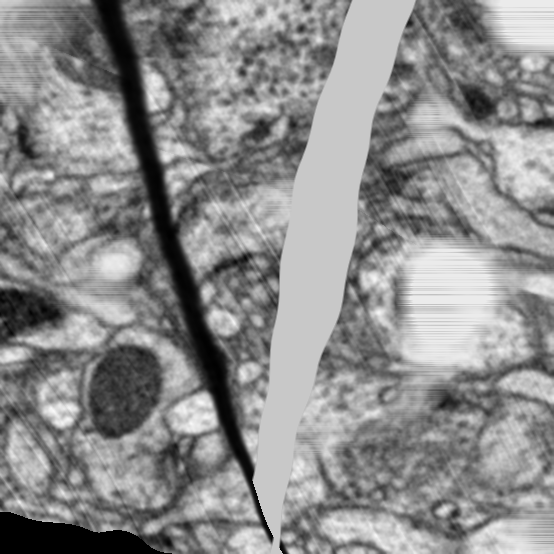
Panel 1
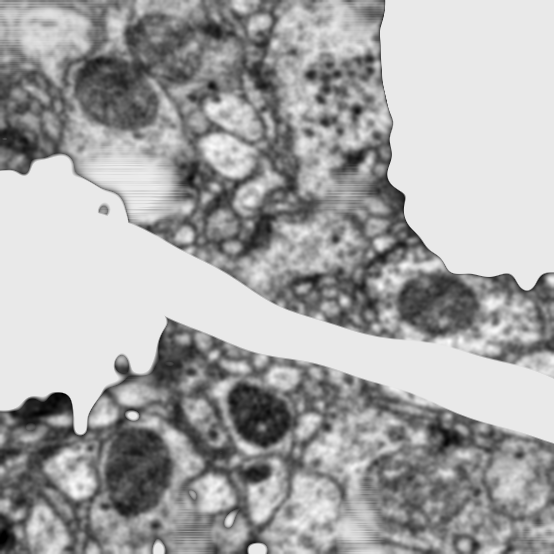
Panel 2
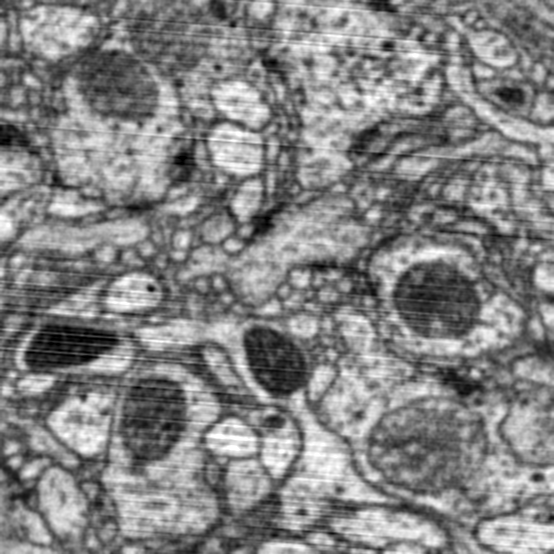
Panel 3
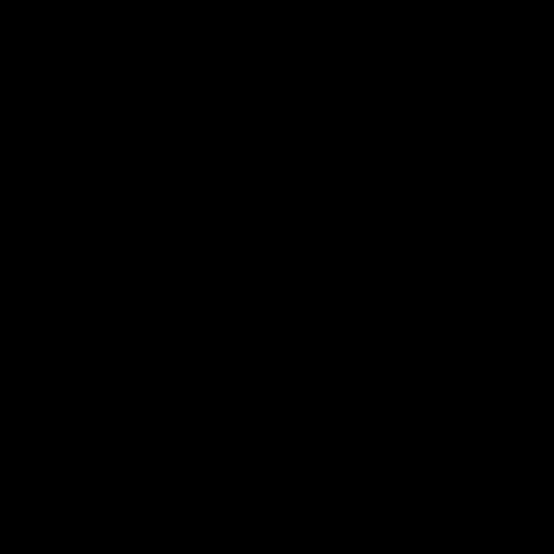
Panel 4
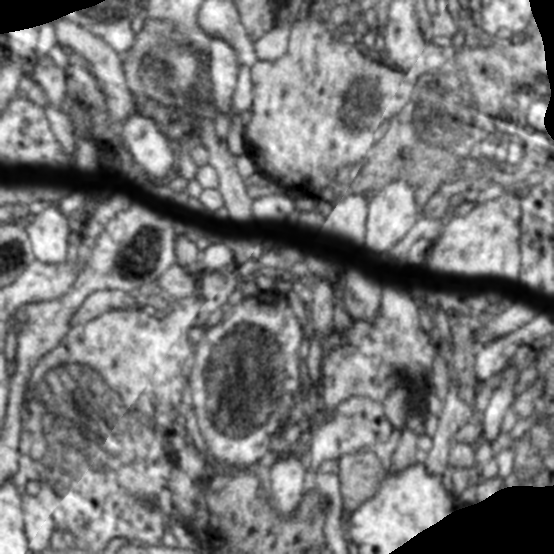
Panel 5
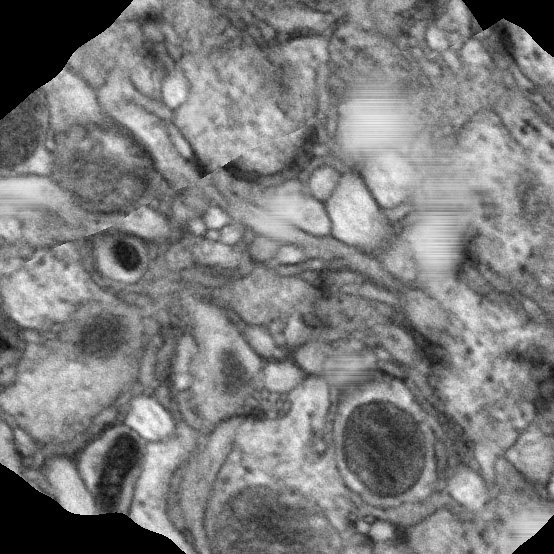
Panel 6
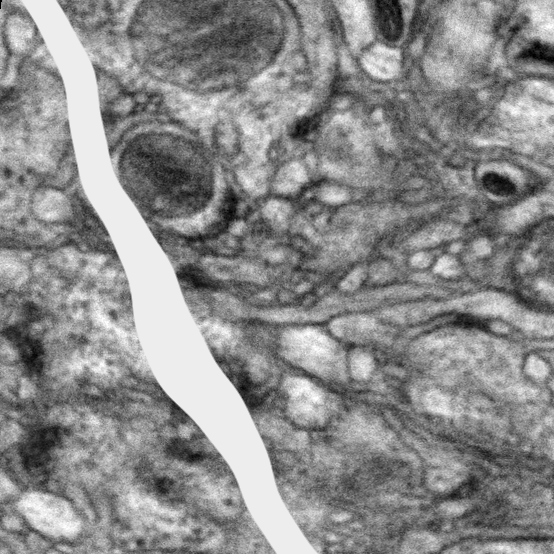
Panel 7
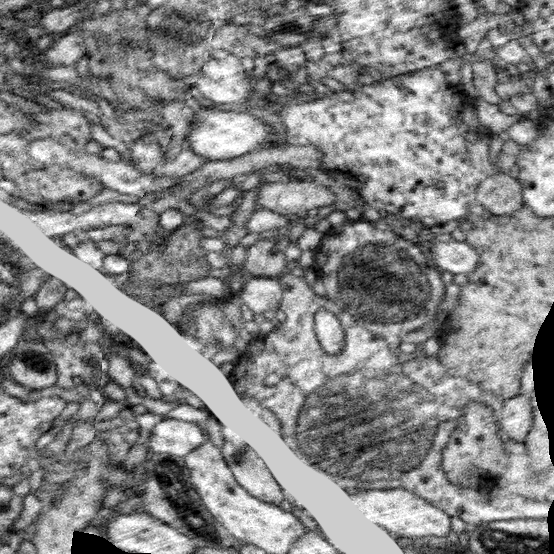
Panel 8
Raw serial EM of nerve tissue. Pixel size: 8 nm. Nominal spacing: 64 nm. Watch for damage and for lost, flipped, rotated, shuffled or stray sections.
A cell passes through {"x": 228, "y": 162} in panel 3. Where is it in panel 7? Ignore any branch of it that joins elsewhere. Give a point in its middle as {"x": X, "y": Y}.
{"x": 310, "y": 349}

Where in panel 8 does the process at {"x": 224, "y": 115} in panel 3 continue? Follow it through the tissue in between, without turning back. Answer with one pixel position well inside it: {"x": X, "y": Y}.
{"x": 219, "y": 76}

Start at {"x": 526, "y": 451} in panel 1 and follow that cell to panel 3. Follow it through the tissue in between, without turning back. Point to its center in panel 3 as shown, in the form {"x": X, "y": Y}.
{"x": 532, "y": 426}

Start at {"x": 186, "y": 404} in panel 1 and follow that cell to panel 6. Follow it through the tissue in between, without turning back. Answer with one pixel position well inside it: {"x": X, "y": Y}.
{"x": 148, "y": 417}

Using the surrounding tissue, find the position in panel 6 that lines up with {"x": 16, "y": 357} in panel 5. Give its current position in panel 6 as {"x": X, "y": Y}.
{"x": 186, "y": 526}

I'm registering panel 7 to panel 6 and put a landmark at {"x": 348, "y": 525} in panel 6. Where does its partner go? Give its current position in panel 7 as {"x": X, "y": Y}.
{"x": 154, "y": 90}

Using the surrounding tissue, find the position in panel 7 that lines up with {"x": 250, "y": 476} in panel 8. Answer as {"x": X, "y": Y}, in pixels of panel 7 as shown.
{"x": 318, "y": 9}

